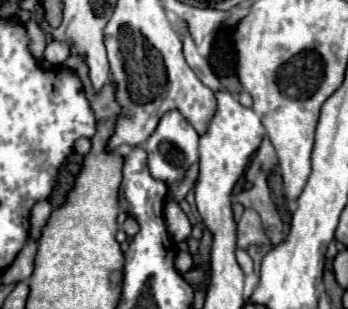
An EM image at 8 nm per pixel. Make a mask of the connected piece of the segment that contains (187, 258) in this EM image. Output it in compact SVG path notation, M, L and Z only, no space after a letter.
M179 250L175 257L175 268L181 273L186 273L194 264L192 255L187 251Z

